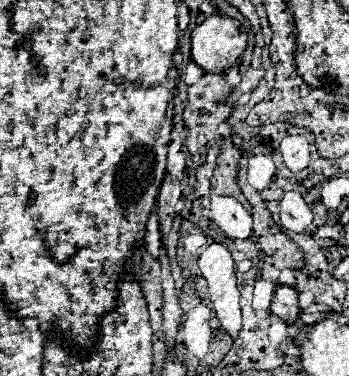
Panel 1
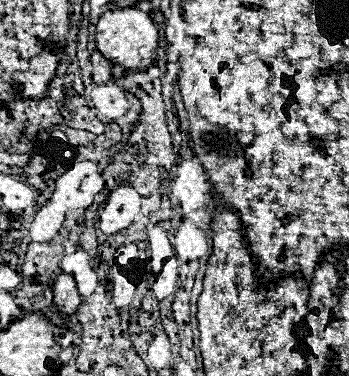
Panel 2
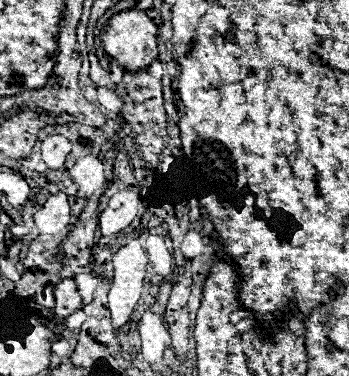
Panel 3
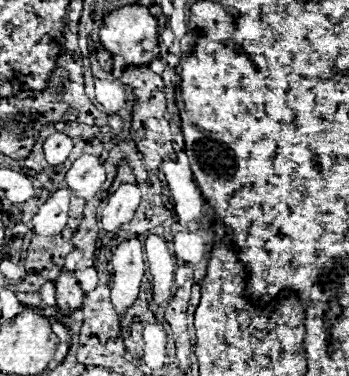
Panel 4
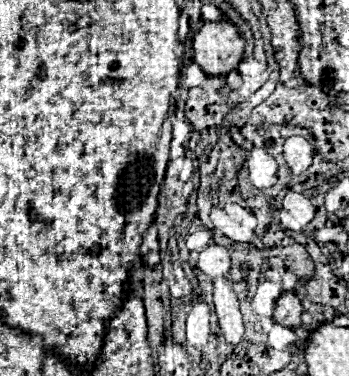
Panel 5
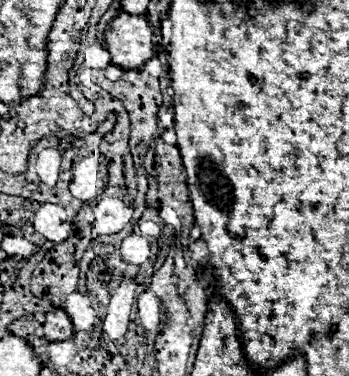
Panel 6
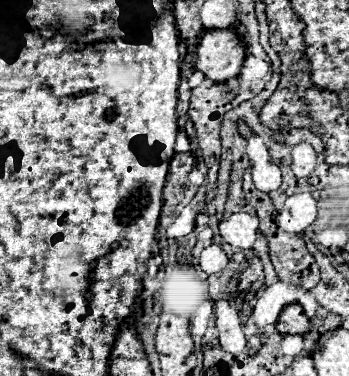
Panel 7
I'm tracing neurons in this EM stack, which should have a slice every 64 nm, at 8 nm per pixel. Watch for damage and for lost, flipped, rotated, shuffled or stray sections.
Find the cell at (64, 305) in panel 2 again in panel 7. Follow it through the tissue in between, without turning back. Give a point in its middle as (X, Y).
(292, 322)

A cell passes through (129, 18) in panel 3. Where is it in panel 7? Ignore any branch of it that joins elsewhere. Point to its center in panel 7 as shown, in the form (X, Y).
(220, 58)

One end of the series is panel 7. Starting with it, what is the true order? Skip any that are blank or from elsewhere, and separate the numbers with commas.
7, 6, 5, 1, 3, 4, 2

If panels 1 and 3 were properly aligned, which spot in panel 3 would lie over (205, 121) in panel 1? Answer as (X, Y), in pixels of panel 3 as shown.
(143, 121)

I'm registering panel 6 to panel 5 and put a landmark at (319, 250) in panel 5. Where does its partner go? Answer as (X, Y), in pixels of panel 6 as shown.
(29, 260)

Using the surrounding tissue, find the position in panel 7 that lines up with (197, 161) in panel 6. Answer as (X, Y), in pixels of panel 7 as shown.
(151, 171)

